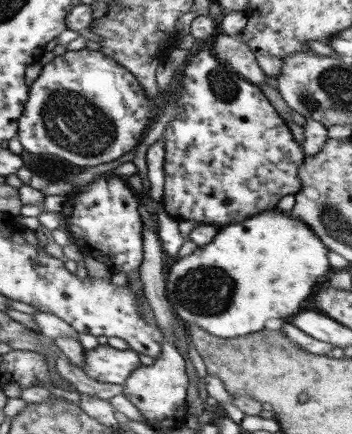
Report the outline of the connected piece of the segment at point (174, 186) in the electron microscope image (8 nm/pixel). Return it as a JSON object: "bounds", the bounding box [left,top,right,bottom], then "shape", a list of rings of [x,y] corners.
{"bounds":[159,50,304,227],"shape":[[[199,50],[197,54],[187,57],[182,69],[183,89],[177,99],[177,107],[175,119],[167,123],[167,127],[162,132],[164,142],[163,172],[165,175],[164,186],[162,188],[162,196],[159,204],[163,208],[163,212],[179,222],[184,220],[192,220],[203,225],[215,225],[220,227],[221,224],[229,225],[230,223],[240,223],[247,218],[265,210],[272,210],[278,204],[283,196],[295,195],[299,192],[301,182],[296,175],[298,166],[304,157],[302,145],[297,143],[289,131],[285,120],[283,120],[276,110],[271,106],[267,97],[259,90],[257,84],[251,83],[241,78],[235,71],[229,69],[226,65],[218,62],[213,56],[211,50]]]}

